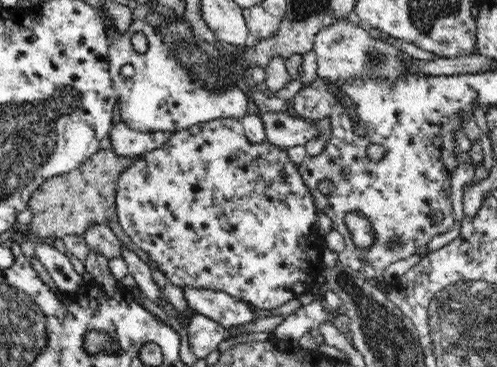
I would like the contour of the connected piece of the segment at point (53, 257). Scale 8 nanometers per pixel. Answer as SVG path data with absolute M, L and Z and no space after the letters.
M51 242L37 243L35 256L46 267L60 291L74 293L84 283L80 274L73 271L68 257Z

